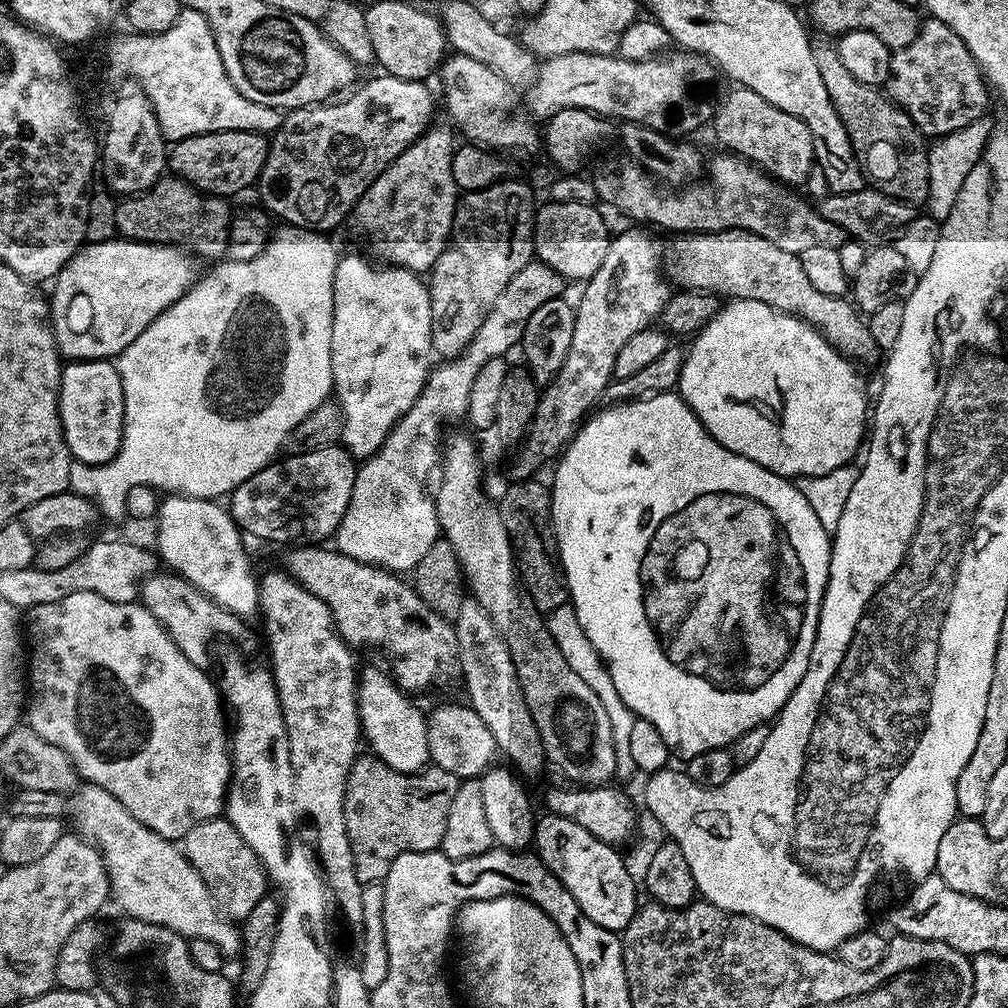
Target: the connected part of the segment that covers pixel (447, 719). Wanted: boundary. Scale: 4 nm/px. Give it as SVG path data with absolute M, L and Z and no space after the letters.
M467 703L440 704L426 716L426 742L428 758L435 767L459 776L461 780L478 778L488 768L497 763L498 749L494 734L486 730L486 722Z

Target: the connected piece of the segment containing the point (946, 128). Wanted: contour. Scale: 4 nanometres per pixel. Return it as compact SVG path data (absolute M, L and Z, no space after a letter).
M925 19L914 42L893 51L890 70L892 72L886 85L888 99L895 102L915 122L925 138L949 136L970 126L970 122L985 119L984 111L988 108L988 96L990 97L988 82L984 79L974 54L966 50L966 42L962 42L962 38L958 38L958 34L954 34L954 30L946 26L946 22Z

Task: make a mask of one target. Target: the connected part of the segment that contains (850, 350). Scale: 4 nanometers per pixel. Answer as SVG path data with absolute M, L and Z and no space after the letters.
M722 229L720 232L690 232L675 237L672 244L672 265L667 265L666 276L677 289L694 292L711 292L717 298L737 296L740 302L765 304L779 312L788 312L805 320L810 328L817 328L820 333L840 352L841 356L848 357L857 365L872 364L881 359L882 350L870 335L868 321L858 311L851 299L842 296L821 294L802 271L802 262L799 255L782 250L774 246L766 238L759 237L746 229Z

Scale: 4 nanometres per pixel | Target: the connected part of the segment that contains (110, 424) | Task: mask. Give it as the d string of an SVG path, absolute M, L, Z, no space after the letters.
M73 360L63 365L60 374L60 421L64 427L64 437L68 443L68 448L72 451L73 461L81 464L108 464L118 455L124 433L124 391L122 390L120 369L112 360Z

